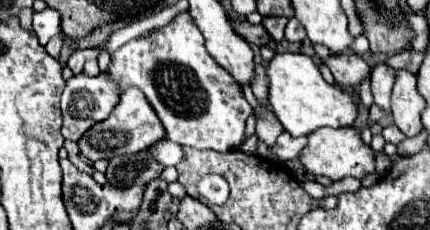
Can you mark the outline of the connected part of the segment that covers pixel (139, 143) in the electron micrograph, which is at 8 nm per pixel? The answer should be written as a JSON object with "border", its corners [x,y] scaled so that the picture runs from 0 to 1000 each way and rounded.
{"border":[[[305,374],[281,409],[277,452],[263,470],[253,513],[244,530],[226,530],[226,548],[216,548],[216,565],[207,565],[207,583],[198,583],[184,609],[184,643],[188,643],[188,678],[198,678],[207,704],[221,704],[235,687],[253,696],[277,670],[328,661],[328,652],[356,635],[360,617],[370,617],[374,600],[384,600],[384,557],[370,530],[356,461],[342,443],[342,426],[337,426],[337,409],[328,409],[328,391]]]}

